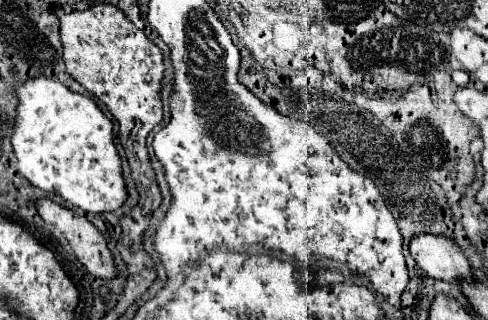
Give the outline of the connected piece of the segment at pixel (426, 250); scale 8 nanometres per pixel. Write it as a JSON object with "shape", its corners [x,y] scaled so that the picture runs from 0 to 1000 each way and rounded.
{"shape":[[[848,734],[840,759],[840,797],[852,828],[885,872],[902,872],[926,891],[967,878],[963,828],[943,791],[934,759],[910,734]]]}

